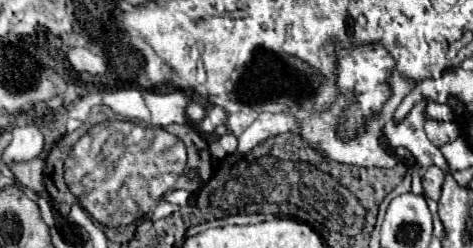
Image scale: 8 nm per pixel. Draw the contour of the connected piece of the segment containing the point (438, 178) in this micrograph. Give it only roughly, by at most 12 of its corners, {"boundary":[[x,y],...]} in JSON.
{"boundary":[[437,166],[423,172],[423,194],[437,200],[445,174]]}

